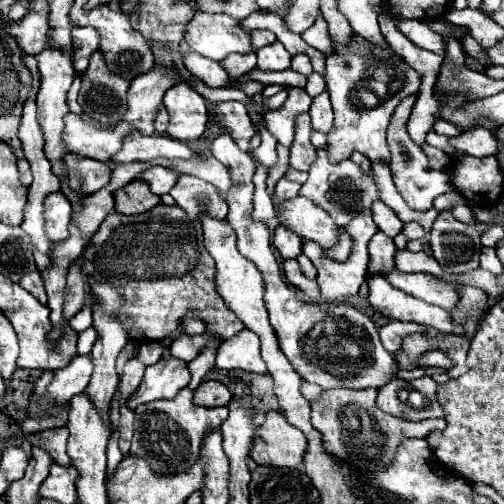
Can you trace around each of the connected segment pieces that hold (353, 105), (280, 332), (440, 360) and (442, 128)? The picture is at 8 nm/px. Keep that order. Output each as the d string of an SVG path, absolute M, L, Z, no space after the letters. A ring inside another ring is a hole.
M352 34L348 44L340 44L334 38L330 38L330 40L332 40L332 52L324 54L324 80L326 80L330 102L332 102L332 108L334 108L334 128L328 134L330 160L340 162L340 160L348 158L354 150L358 150L372 164L374 162L390 164L390 148L388 148L388 142L386 142L386 130L388 130L392 112L402 98L418 92L422 76L412 66L408 66L398 54L390 54L388 50L384 50L376 44L370 44L370 40L364 40L358 34ZM370 50L374 50L374 56L370 56ZM386 58L388 58L388 64L396 64L396 68L400 68L404 72L403 87L392 96L392 100L394 100L392 106L378 104L374 108L364 108L362 100L358 98L358 90L362 90L364 78L370 76L374 62L380 62L380 60L386 62Z
M222 132L222 134L218 134L218 136L214 138L214 142L212 142L212 154L214 154L214 158L218 158L218 160L220 160L222 164L226 164L226 166L228 166L228 170L230 170L230 174L232 174L234 182L236 182L236 186L234 186L234 188L230 188L230 190L228 190L228 196L226 196L226 202L228 202L228 208L230 208L230 210L228 210L228 216L226 216L226 220L228 220L228 224L230 224L230 226L234 228L234 232L238 234L238 250L240 250L240 252L242 252L242 254L244 254L244 256L246 256L248 260L252 260L252 262L254 262L254 264L258 266L258 270L262 272L262 276L264 276L264 282L266 282L266 294L264 294L264 302L266 302L266 308L268 308L268 312L270 312L270 324L272 324L272 328L274 328L274 332L276 332L276 338L278 338L278 342L280 342L280 350L284 352L284 356L288 358L288 362L290 362L290 364L294 366L294 370L296 370L296 372L298 372L298 374L302 376L302 380L306 380L306 382L310 382L310 384L316 384L316 386L320 386L320 388L324 388L324 390L332 390L332 388L380 388L380 386L384 386L386 382L390 382L390 380L394 378L394 368L396 368L396 362L394 362L394 356L392 356L390 352L386 352L386 348L382 346L382 342L380 342L380 336L378 336L378 326L376 326L376 324L372 322L372 318L370 318L368 314L364 314L362 310L358 310L358 308L354 308L354 306L350 306L350 304L344 304L344 302L324 302L324 304L322 304L322 302L318 302L318 304L314 304L314 302L308 302L308 300L304 298L304 294L302 294L302 292L300 292L298 288L290 286L290 284L288 284L288 282L284 280L284 276L282 276L282 268L280 268L280 264L278 264L278 260L276 260L276 256L274 256L274 252L272 252L272 246L270 246L270 232L268 232L268 228L266 228L264 224L260 224L260 222L254 222L254 220L250 220L250 210L252 210L252 192L254 192L254 184L252 184L252 174L254 174L254 162L252 162L252 158L250 158L250 154L248 154L248 152L242 152L242 150L240 150L238 146L236 146L236 142L234 142L234 140L230 138L230 134L228 134L228 132ZM318 324L322 324L322 326L320 326L322 334L320 334L318 338L314 338L314 336L312 336L312 332L314 332L314 328L318 328Z
M440 351L427 352L420 359L420 368L424 367L439 367L443 369L450 369L452 361Z
M436 120L436 124L434 124L434 128L432 128L436 134L442 134L442 136L448 136L448 138L452 138L452 136L458 136L462 130L458 130L454 124L450 124L450 122L444 122L444 120Z

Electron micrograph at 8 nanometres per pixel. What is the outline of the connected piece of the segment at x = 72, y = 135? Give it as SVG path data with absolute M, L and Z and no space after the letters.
M66 114L64 118L64 142L68 152L82 154L100 162L110 162L122 148L124 138L134 130L130 122L118 122L114 128L96 128L84 122L78 114Z

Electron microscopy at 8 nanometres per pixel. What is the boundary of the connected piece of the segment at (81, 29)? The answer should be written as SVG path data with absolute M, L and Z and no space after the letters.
M74 26L72 42L74 42L74 68L76 68L76 72L82 74L88 66L90 56L98 50L100 34L92 26Z

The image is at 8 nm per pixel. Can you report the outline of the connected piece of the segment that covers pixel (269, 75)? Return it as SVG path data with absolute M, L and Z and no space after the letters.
M254 68L252 72L248 72L248 76L252 80L258 80L262 84L278 84L278 86L290 86L290 88L304 88L306 86L306 76L294 72L292 68L288 70L280 70L280 72L262 72L258 68Z

